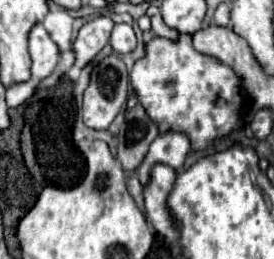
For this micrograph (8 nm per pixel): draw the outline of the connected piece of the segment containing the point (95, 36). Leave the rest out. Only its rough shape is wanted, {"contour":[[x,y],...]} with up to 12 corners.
{"contour":[[97,17],[79,29],[71,47],[77,69],[109,43],[113,21]]}

